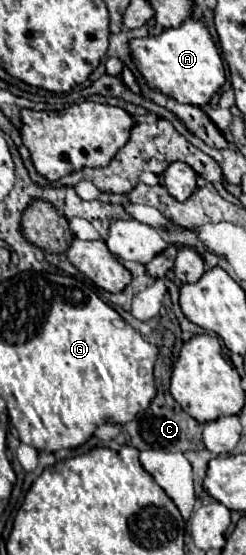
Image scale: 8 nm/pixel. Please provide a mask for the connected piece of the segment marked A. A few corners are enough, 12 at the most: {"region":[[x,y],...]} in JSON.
{"region":[[203,20],[131,40],[147,84],[205,106],[225,84]]}

